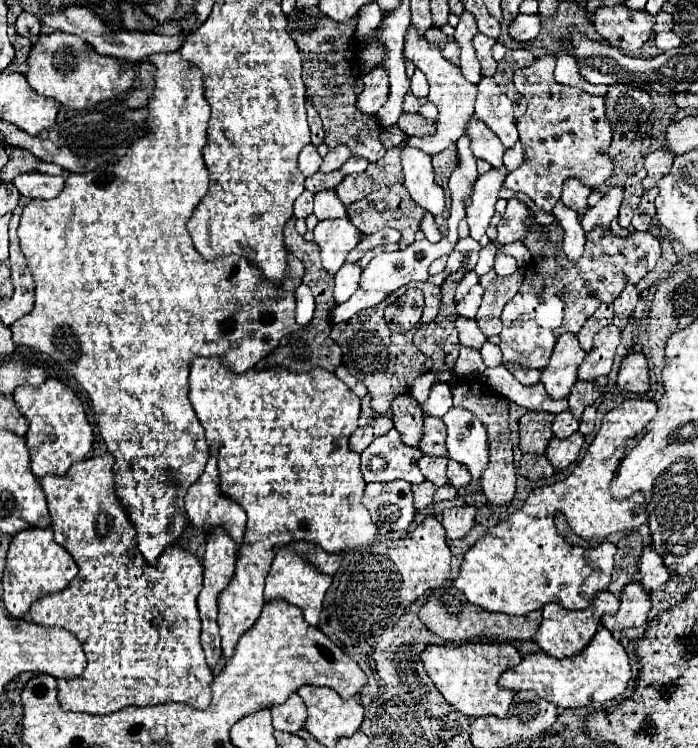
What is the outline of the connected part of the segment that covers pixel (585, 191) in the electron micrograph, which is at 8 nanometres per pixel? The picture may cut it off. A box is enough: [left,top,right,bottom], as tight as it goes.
[562,178,590,214]

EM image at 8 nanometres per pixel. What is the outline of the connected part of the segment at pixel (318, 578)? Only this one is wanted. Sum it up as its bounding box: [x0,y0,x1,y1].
[264,544,333,626]

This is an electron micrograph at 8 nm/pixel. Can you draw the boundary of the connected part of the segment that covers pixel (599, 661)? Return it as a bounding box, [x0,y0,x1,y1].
[498,628,630,710]

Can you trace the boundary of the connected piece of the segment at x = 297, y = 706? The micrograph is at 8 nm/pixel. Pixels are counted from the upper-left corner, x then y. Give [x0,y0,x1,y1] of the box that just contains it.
[272,694,306,732]

